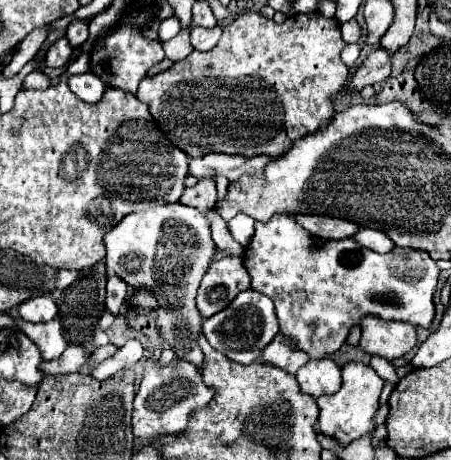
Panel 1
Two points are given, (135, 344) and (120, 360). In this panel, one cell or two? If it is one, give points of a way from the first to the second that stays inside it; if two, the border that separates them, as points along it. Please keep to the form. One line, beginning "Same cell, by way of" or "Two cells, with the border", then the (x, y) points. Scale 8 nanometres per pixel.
Same cell, by way of (126, 352)

